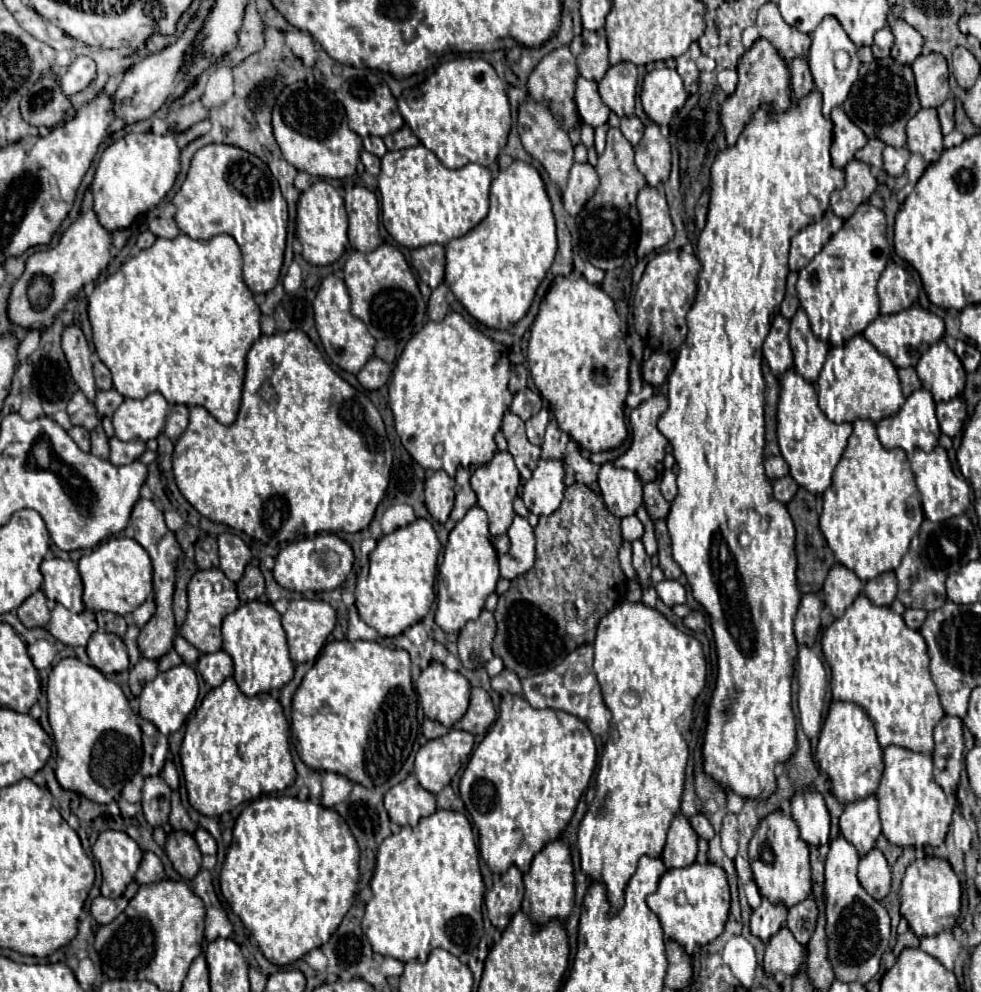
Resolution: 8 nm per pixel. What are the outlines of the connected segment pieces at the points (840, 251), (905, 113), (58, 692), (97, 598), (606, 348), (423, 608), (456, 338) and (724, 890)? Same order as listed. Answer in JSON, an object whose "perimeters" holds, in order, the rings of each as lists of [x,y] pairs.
{"perimeters":[[[[863,203],[853,217],[843,223],[843,229],[827,241],[819,255],[799,271],[797,297],[807,313],[813,335],[831,347],[843,345],[879,315],[877,281],[887,265],[891,247],[885,237],[885,215],[881,209]]],[[[891,57],[883,61],[873,61],[869,65],[861,65],[859,79],[849,91],[847,101],[843,103],[843,111],[847,117],[869,137],[869,139],[881,139],[885,145],[891,147],[905,147],[905,125],[911,117],[917,115],[921,109],[913,73],[909,67],[895,65]]],[[[67,657],[49,675],[47,699],[49,725],[57,747],[55,777],[59,785],[101,805],[119,801],[125,783],[133,779],[143,759],[141,727],[121,687],[93,665]]],[[[113,537],[99,543],[93,553],[79,559],[79,575],[83,579],[83,603],[89,611],[131,613],[153,591],[153,567],[147,551],[129,537]]],[[[557,277],[531,325],[527,361],[533,383],[541,397],[549,401],[551,419],[555,419],[559,429],[589,453],[617,449],[627,439],[625,397],[629,393],[629,347],[625,345],[619,323],[613,299],[599,285],[587,283],[585,277]]],[[[415,519],[411,525],[383,535],[369,553],[369,567],[363,568],[357,576],[355,607],[361,621],[373,627],[381,637],[397,637],[407,627],[419,623],[435,599],[433,585],[439,549],[441,543],[427,519]]],[[[449,313],[443,321],[425,323],[405,345],[397,365],[393,369],[393,379],[389,383],[389,407],[393,411],[393,421],[397,435],[407,449],[407,453],[425,469],[443,469],[449,477],[455,477],[457,467],[475,471],[487,465],[497,453],[493,441],[495,433],[501,429],[503,415],[511,403],[511,393],[507,389],[511,375],[511,363],[507,357],[507,347],[495,343],[467,323],[459,313]]],[[[693,863],[683,869],[669,869],[655,893],[647,897],[649,909],[659,917],[665,939],[677,941],[687,955],[693,955],[699,947],[715,941],[725,927],[729,911],[729,885],[727,875],[713,863]]]]}

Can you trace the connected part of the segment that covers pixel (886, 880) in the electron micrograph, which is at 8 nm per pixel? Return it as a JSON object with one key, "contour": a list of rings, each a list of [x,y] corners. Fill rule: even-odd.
{"contour":[[[871,849],[871,853],[867,853],[867,857],[861,859],[859,883],[877,901],[881,901],[889,893],[891,869],[879,849]]]}

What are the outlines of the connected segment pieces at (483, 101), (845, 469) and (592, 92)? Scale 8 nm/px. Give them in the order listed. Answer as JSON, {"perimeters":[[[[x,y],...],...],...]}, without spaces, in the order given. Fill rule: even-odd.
{"perimeters":[[[[459,57],[439,65],[413,95],[401,97],[397,105],[421,145],[433,151],[449,169],[461,169],[467,163],[489,167],[507,145],[511,127],[509,99],[495,69],[483,59]]],[[[857,419],[853,423],[853,433],[849,437],[847,449],[833,473],[833,483],[823,493],[823,513],[819,519],[827,545],[835,555],[835,563],[851,569],[863,583],[883,573],[895,571],[899,567],[899,561],[907,553],[913,535],[919,531],[923,519],[925,517],[921,497],[907,455],[903,453],[903,449],[883,449],[883,445],[877,439],[875,425],[871,421]]],[[[579,77],[577,79],[575,101],[577,101],[577,109],[579,109],[579,115],[581,115],[581,119],[583,119],[585,125],[597,129],[597,127],[601,127],[601,125],[607,123],[609,109],[601,101],[595,81],[587,81],[587,79]]]]}

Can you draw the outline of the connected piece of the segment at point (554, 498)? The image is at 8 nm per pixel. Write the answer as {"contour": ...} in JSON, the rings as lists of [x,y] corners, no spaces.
{"contour":[[[539,461],[531,481],[523,487],[523,503],[529,513],[541,517],[551,515],[563,501],[563,461]]]}

